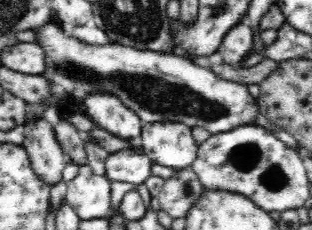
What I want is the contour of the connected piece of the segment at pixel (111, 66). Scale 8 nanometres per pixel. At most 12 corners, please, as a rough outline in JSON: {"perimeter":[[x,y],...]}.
{"perimeter":[[35,32],[42,76],[144,123],[256,124],[248,86],[171,53]]}

